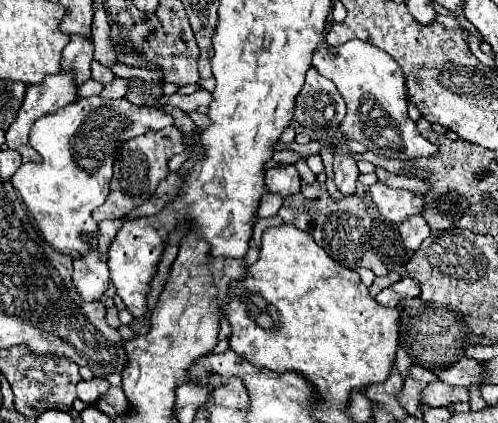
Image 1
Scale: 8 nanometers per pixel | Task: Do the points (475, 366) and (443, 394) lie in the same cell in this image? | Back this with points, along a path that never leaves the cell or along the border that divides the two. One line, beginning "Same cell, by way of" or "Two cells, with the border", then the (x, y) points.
Two cells, with the border (438, 380), (440, 380), (442, 383), (446, 383), (446, 385), (467, 388)

